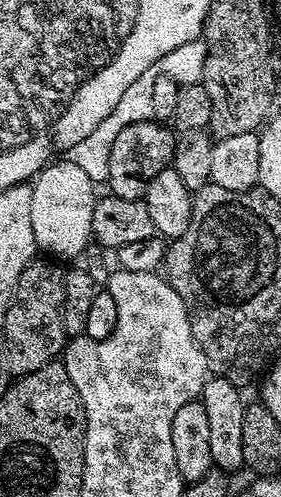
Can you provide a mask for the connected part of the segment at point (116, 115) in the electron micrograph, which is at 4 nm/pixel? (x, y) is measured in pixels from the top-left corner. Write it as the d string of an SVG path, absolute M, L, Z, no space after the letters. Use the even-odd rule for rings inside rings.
M198 39L186 42L182 46L170 50L170 54L158 58L158 62L154 62L154 66L150 66L150 70L145 70L140 77L134 78L134 82L130 82L130 87L126 90L126 94L122 94L118 106L114 106L114 110L110 110L110 114L98 126L98 130L94 130L94 134L89 134L87 138L82 138L82 142L78 142L78 146L74 146L66 153L67 159L72 160L79 169L84 170L94 185L103 185L108 178L110 146L114 146L116 135L122 130L126 130L126 126L130 126L136 120L149 119L148 95L152 93L152 84L158 82L160 76L168 76L178 85L201 83L204 79L204 60L207 57L207 47L203 39Z

